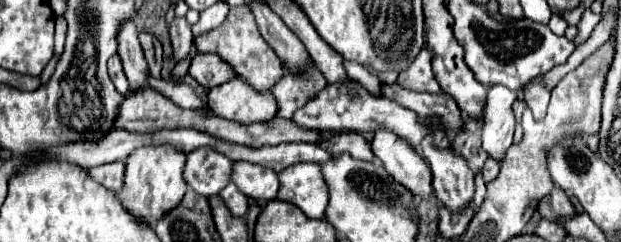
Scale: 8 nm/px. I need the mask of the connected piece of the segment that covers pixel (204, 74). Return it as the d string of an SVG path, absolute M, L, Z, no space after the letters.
M198 53L192 59L188 73L206 89L214 89L230 79L236 79L234 69L230 69L230 65L224 65L224 61L216 53Z

